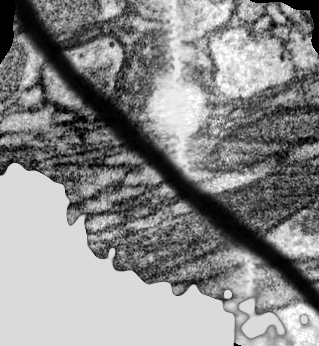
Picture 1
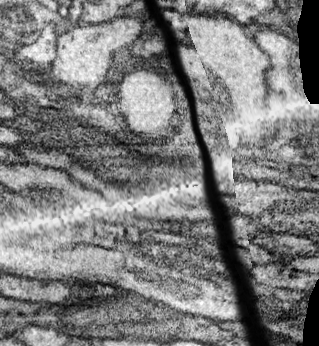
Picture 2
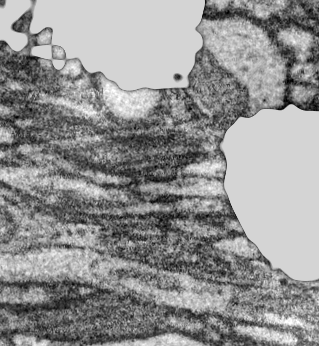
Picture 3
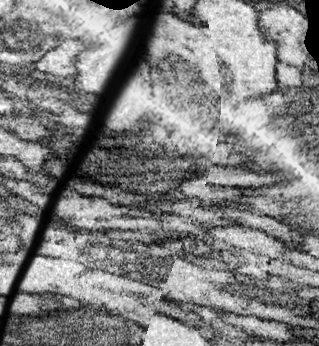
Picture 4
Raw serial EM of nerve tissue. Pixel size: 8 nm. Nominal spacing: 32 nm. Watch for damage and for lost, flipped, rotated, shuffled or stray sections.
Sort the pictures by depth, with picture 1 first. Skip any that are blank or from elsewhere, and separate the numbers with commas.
1, 2, 3, 4

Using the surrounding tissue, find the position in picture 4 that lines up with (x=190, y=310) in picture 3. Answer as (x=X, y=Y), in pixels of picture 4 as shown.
(x=174, y=295)

